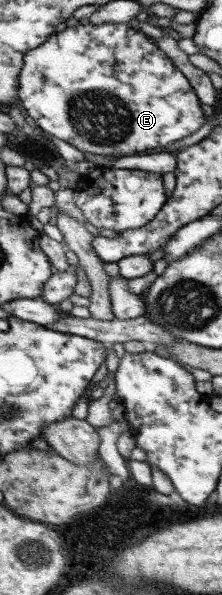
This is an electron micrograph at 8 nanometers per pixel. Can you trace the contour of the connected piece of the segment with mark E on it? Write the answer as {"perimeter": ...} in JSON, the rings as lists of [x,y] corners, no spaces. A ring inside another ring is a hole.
{"perimeter":[[[103,23],[102,25],[76,24],[76,26],[66,26],[63,31],[53,31],[38,47],[27,51],[22,59],[21,68],[18,74],[17,98],[19,105],[28,117],[31,117],[38,128],[46,133],[50,133],[56,139],[62,139],[81,152],[94,153],[94,155],[120,155],[129,156],[133,153],[142,153],[146,149],[162,147],[172,141],[178,141],[186,135],[194,133],[202,124],[206,123],[206,116],[200,110],[200,102],[194,90],[184,75],[172,64],[170,59],[161,52],[162,46],[155,45],[154,40],[144,35],[138,30],[133,30],[128,23]]]}

